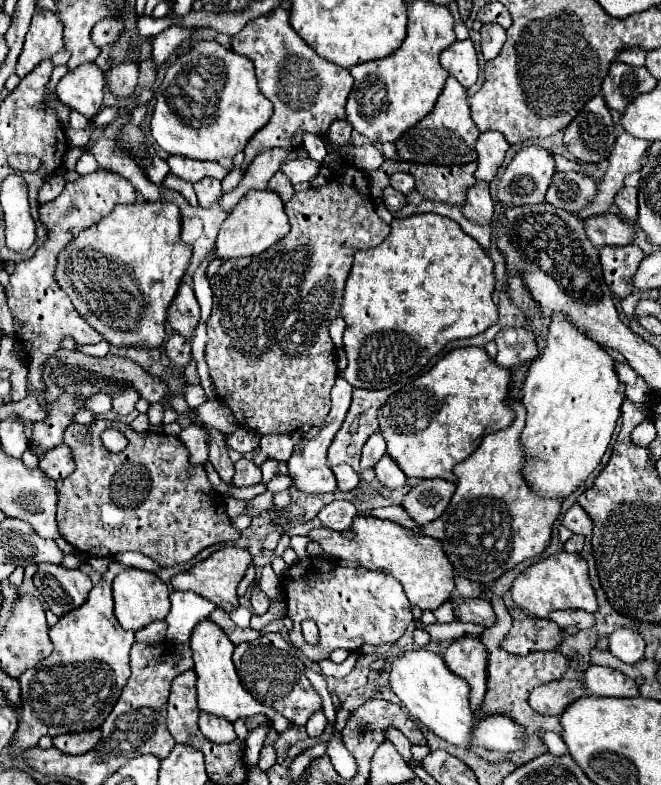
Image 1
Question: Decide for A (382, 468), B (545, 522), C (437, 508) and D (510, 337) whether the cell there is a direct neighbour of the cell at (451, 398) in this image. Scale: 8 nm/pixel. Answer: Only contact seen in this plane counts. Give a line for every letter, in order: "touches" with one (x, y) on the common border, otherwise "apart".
A: touches (398, 465)
B: touches (482, 440)
C: touches (434, 478)
D: touches (502, 366)

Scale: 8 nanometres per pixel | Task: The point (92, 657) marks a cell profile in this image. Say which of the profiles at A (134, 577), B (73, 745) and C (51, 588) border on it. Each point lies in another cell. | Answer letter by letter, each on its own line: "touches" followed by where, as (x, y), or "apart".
A: touches (115, 615)
B: touches (76, 732)
C: touches (80, 606)

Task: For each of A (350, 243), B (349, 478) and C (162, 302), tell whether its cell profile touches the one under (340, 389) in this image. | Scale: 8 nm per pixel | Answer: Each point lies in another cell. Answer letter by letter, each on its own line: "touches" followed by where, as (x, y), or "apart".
A: touches (330, 406)
B: touches (334, 477)
C: apart

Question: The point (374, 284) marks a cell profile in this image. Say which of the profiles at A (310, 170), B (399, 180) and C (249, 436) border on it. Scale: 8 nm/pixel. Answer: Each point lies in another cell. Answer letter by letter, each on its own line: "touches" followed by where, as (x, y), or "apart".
A: apart
B: apart
C: apart

